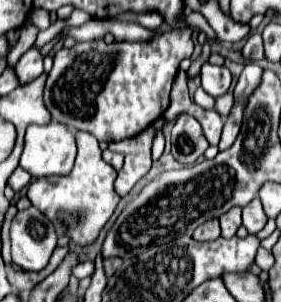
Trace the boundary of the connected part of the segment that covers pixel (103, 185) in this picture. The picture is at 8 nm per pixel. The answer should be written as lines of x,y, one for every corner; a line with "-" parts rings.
76,132
76,144
78,156
72,172
66,176
46,176
32,180
28,186
28,200
50,220
58,236
66,234
72,244
90,246
114,214
120,196
114,190
116,170
102,160
98,140
88,132

